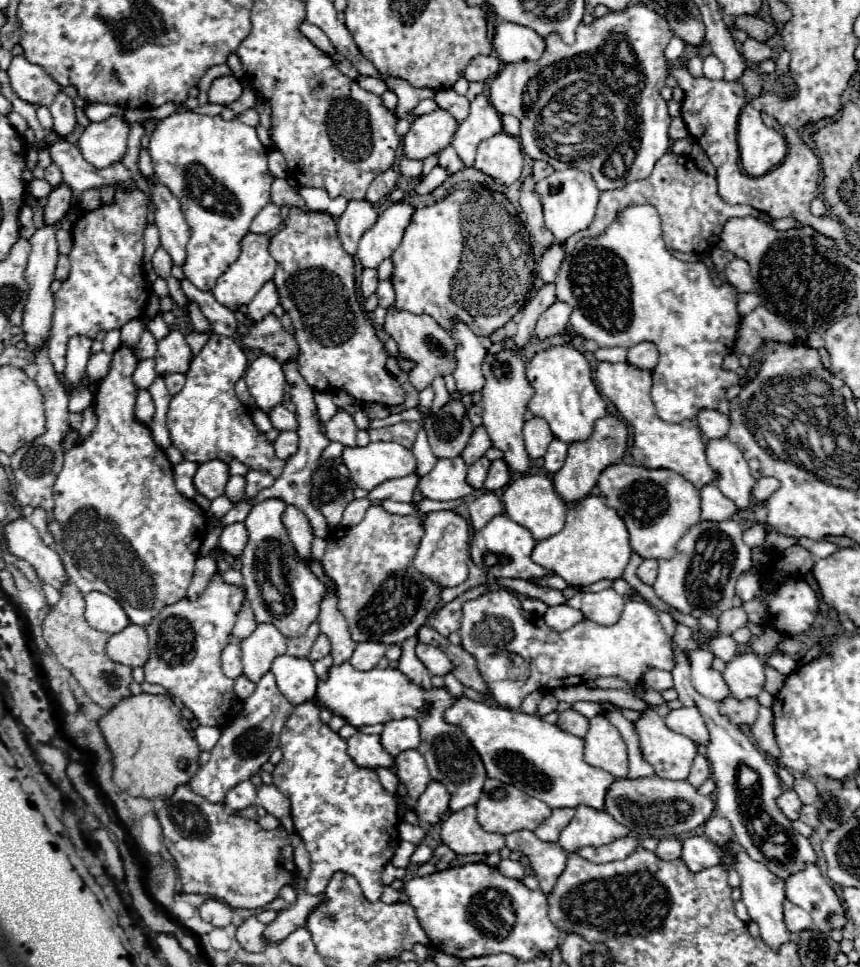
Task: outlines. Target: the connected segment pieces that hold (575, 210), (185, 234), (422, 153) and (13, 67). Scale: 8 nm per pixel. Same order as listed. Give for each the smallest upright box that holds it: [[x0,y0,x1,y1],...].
[[536,168,600,242],[150,182,190,268],[402,108,458,160],[8,56,62,106]]

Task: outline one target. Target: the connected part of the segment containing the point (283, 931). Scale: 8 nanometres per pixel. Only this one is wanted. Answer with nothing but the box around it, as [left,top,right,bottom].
[264,890,322,946]

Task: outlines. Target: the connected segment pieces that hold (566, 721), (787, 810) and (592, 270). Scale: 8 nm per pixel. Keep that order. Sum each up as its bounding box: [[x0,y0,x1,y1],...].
[[556,710,588,738],[776,790,802,820],[554,206,742,422]]

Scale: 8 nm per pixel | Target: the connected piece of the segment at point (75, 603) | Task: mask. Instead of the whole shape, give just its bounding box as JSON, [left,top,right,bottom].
[42,582,132,710]

